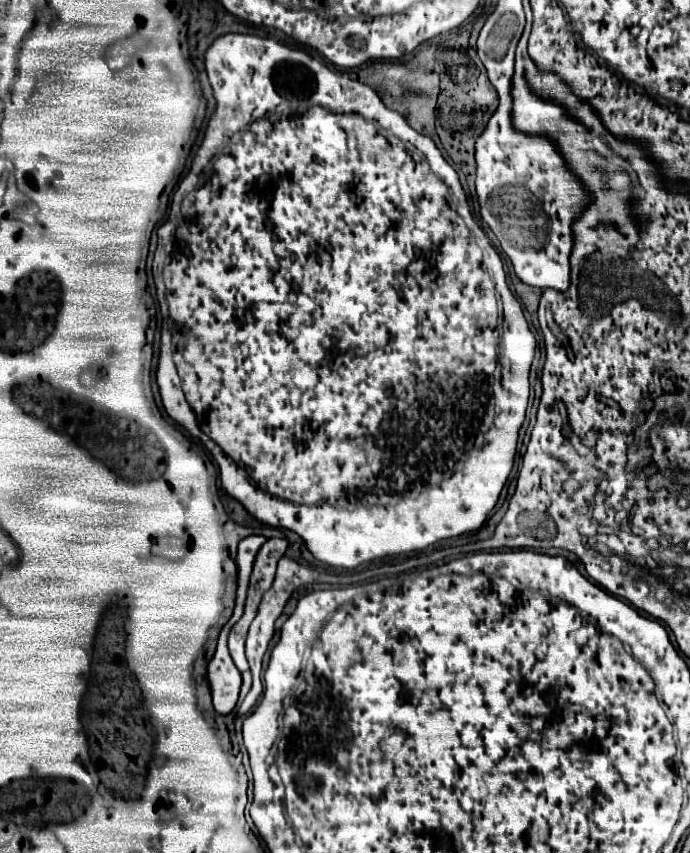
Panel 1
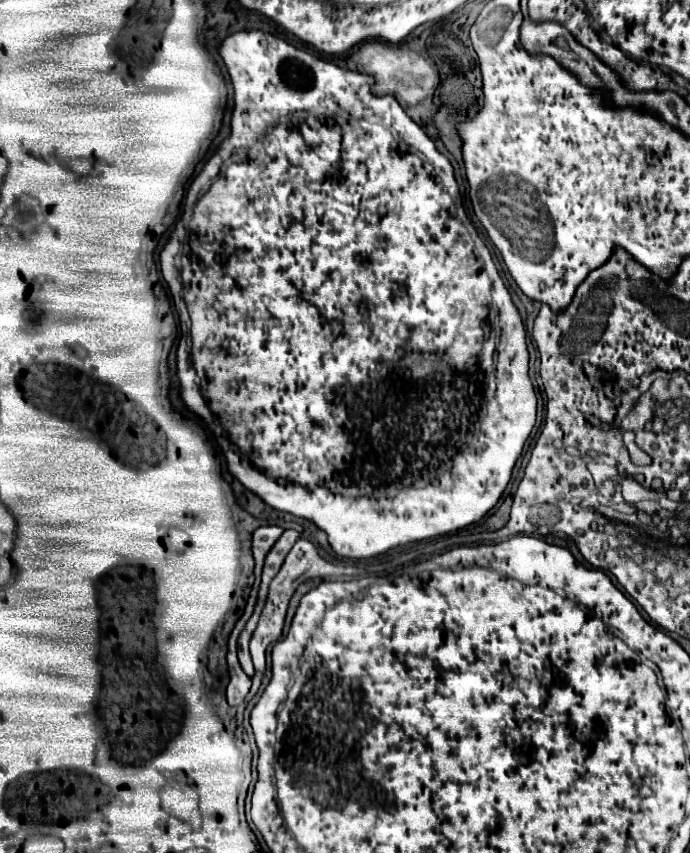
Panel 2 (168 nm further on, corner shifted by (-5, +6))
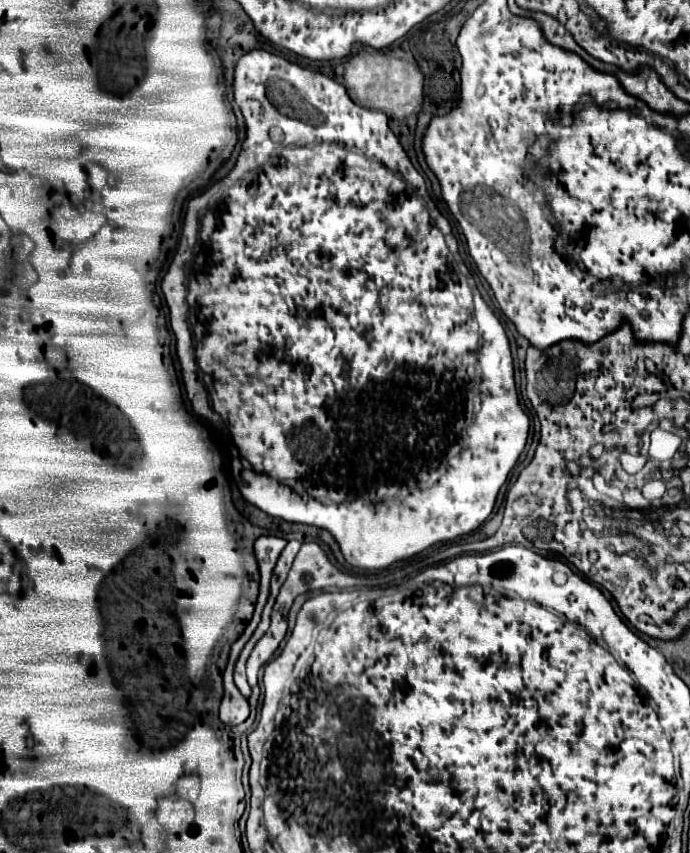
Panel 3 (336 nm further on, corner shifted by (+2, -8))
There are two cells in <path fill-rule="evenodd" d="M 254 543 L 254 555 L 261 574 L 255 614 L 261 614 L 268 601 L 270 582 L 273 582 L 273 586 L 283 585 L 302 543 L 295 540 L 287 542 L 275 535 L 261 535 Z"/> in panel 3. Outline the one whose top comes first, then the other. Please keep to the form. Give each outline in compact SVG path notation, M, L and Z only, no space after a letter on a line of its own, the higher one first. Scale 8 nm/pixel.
M261 535L254 543L254 555L259 566L259 574L261 574L259 595L257 596L257 602L255 602L255 614L261 614L261 610L263 610L265 603L268 601L269 585L274 566L276 566L279 555L281 555L288 542L284 538L275 535Z
M289 541L281 555L277 560L276 566L274 566L273 574L270 582L273 582L273 586L279 586L279 584L283 585L285 579L287 579L289 570L291 569L291 565L294 562L295 555L298 554L302 543L299 541Z

